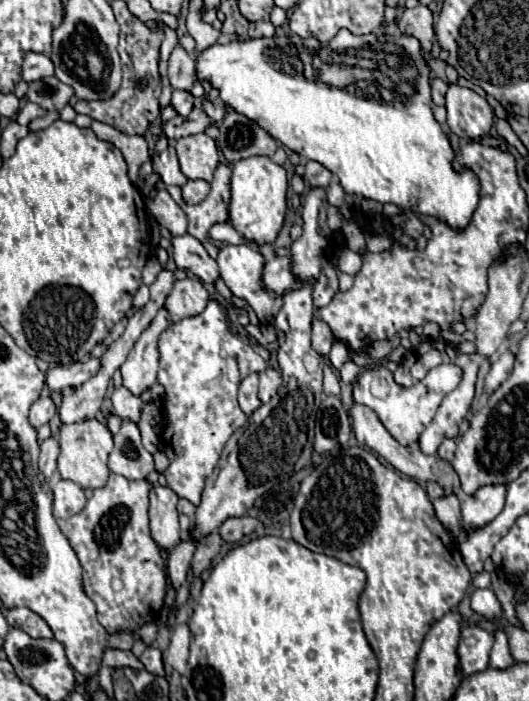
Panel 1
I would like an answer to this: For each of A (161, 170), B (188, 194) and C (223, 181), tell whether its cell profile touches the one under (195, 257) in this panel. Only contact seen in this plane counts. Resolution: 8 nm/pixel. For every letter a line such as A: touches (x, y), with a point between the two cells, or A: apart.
A: apart
B: apart
C: touches (202, 245)

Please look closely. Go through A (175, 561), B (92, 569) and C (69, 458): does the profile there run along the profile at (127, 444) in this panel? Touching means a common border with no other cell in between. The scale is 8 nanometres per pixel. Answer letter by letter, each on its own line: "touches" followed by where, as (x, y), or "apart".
A: apart
B: touches (127, 478)
C: touches (108, 455)

